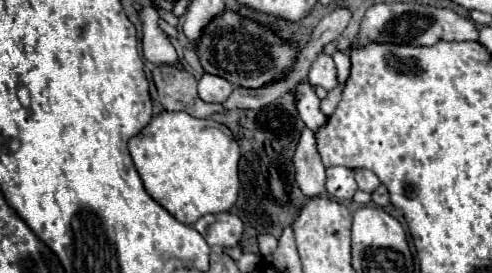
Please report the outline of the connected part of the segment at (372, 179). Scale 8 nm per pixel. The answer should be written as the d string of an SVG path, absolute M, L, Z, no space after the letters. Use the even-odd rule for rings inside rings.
M355 169L355 181L357 181L359 189L367 191L367 193L373 193L375 187L381 183L377 179L377 175L373 171L369 171L369 169Z

